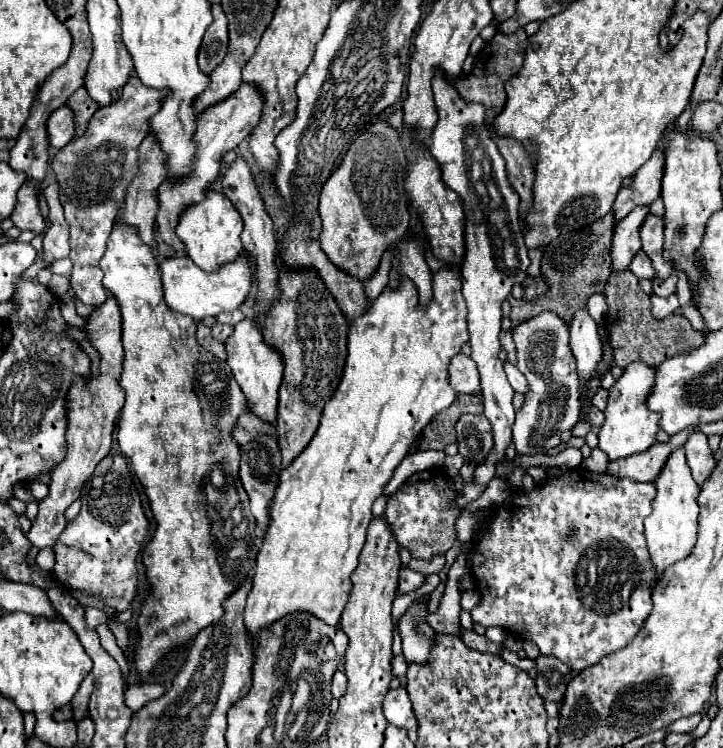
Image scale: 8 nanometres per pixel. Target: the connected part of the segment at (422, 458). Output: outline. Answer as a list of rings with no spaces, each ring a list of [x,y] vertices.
[[[419,451],[419,453],[411,453],[407,455],[401,465],[395,469],[395,475],[393,479],[389,481],[389,485],[385,487],[385,495],[391,495],[393,491],[397,491],[401,487],[401,483],[417,473],[417,471],[425,471],[425,469],[439,469],[443,465],[443,459],[445,459],[445,453],[443,451]]]

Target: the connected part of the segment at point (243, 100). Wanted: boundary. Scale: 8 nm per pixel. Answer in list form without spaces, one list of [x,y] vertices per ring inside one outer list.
[[[241,85],[227,101],[217,103],[215,107],[209,107],[203,111],[203,115],[197,117],[197,129],[193,135],[195,141],[195,155],[191,159],[191,169],[183,177],[177,177],[175,181],[165,179],[159,185],[159,213],[157,213],[157,225],[159,225],[159,235],[163,243],[167,243],[173,253],[185,253],[185,245],[181,239],[175,235],[175,227],[179,223],[181,213],[207,199],[207,191],[211,191],[211,185],[221,177],[221,165],[223,165],[223,155],[231,149],[235,149],[249,133],[251,127],[259,121],[259,97],[255,97],[255,91],[251,87]]]

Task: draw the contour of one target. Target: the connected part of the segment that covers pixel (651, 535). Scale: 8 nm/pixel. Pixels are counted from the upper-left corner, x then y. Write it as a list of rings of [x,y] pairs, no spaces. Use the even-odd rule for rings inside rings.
[[[677,449],[669,455],[661,475],[655,481],[655,489],[657,489],[657,497],[653,501],[653,513],[645,519],[645,539],[647,539],[647,549],[651,555],[655,579],[661,581],[665,569],[681,559],[687,559],[697,541],[697,517],[699,517],[697,495],[701,489],[691,475],[683,449]]]

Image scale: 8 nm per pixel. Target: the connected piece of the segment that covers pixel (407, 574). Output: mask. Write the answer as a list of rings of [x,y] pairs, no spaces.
[[[401,567],[401,573],[399,573],[399,595],[411,593],[411,591],[419,589],[421,585],[423,585],[423,573],[411,571],[409,567]]]

